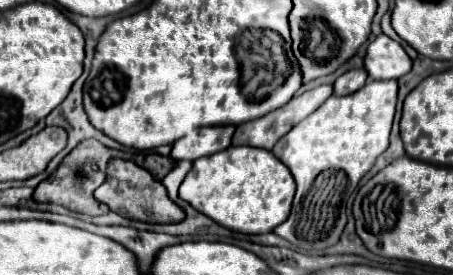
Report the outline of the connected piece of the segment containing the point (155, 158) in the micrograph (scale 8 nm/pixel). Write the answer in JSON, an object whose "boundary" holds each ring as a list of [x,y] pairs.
{"boundary":[[[136,152],[138,154],[138,162],[144,162],[144,168],[148,168],[150,170],[150,174],[156,178],[156,180],[160,180],[160,178],[164,178],[164,174],[168,174],[172,168],[174,168],[174,162],[176,160],[172,160],[170,156],[158,156],[158,154],[154,154],[154,152]]]}

